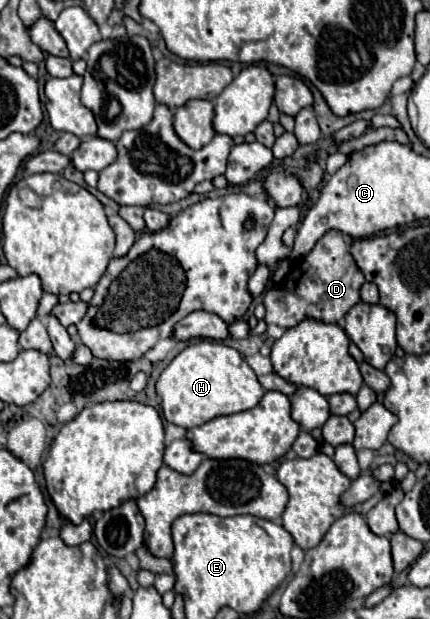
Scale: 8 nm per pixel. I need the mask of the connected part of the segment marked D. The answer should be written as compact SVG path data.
M330 230L326 232L312 252L304 256L292 272L286 276L282 284L272 286L264 292L264 306L266 306L266 324L276 324L280 328L292 328L302 318L316 318L322 322L338 322L344 314L360 302L360 286L364 284L364 274L360 272L358 264L354 262L348 242L342 238L342 232Z

